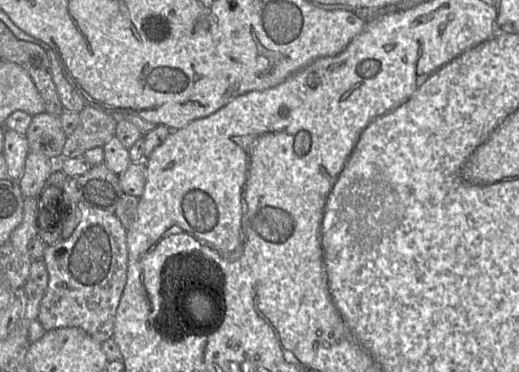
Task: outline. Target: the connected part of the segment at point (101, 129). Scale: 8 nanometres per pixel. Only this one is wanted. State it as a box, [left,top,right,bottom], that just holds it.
[61,105,118,159]

